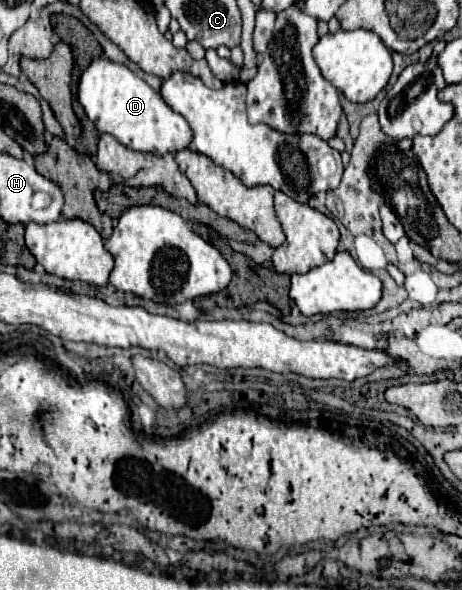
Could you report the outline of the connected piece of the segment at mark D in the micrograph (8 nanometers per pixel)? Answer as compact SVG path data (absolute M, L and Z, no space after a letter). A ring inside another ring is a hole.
M105 56L91 60L91 64L85 68L79 80L77 98L99 132L115 136L131 150L167 154L183 150L191 142L191 128L187 120L171 110L159 92L135 76L135 72L131 72L125 64L117 64Z

